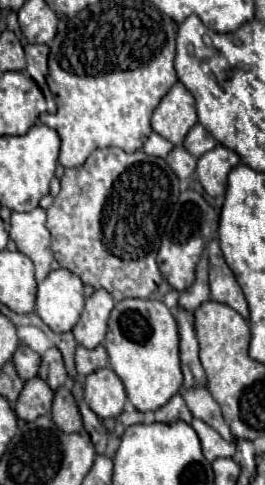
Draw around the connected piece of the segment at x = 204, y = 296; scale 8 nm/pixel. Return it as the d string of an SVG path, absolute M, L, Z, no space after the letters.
M206 257L200 259L198 267L196 267L196 281L192 287L188 287L186 291L180 293L178 299L178 307L186 309L186 311L194 311L196 307L200 307L204 301L210 299L210 287L208 287L208 261Z

